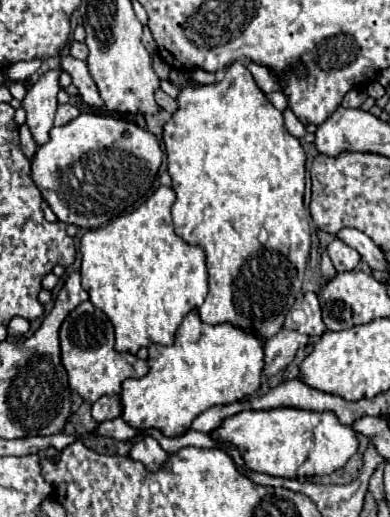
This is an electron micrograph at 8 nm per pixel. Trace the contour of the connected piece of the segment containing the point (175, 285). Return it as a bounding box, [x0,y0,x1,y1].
[81,187,207,353]

